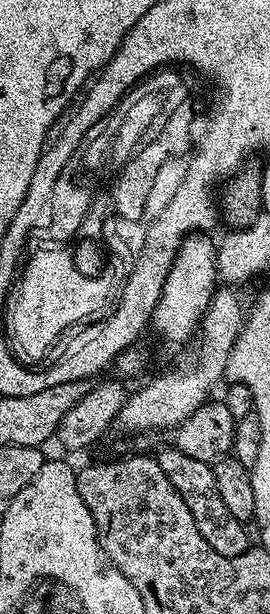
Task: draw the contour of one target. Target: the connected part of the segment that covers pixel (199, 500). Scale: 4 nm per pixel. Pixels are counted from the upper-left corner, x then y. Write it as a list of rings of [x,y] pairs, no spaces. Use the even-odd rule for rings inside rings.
[[[181,449],[157,452],[156,458],[160,469],[164,469],[168,481],[172,481],[172,485],[180,493],[184,505],[188,505],[188,509],[196,521],[196,529],[200,529],[204,541],[208,541],[208,545],[212,545],[212,549],[216,549],[216,553],[231,559],[240,557],[244,552],[250,550],[252,540],[246,536],[247,528],[240,521],[236,521],[236,517],[232,517],[232,513],[228,513],[228,505],[224,505],[224,501],[220,501],[220,493],[216,489],[216,477],[211,464],[186,455]]]

